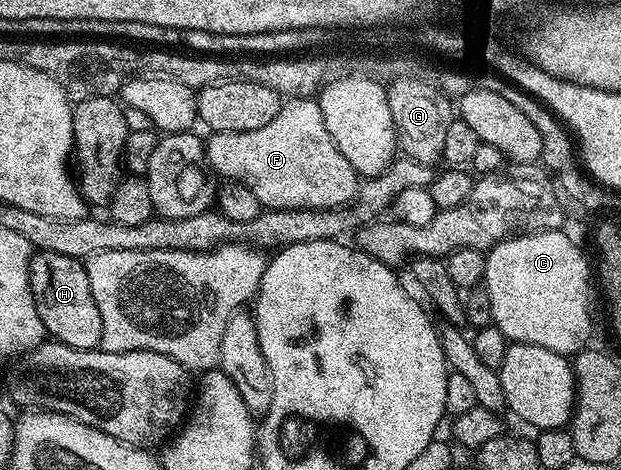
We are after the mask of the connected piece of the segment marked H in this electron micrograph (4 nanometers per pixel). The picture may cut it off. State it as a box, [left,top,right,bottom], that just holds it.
[28,251,102,351]

